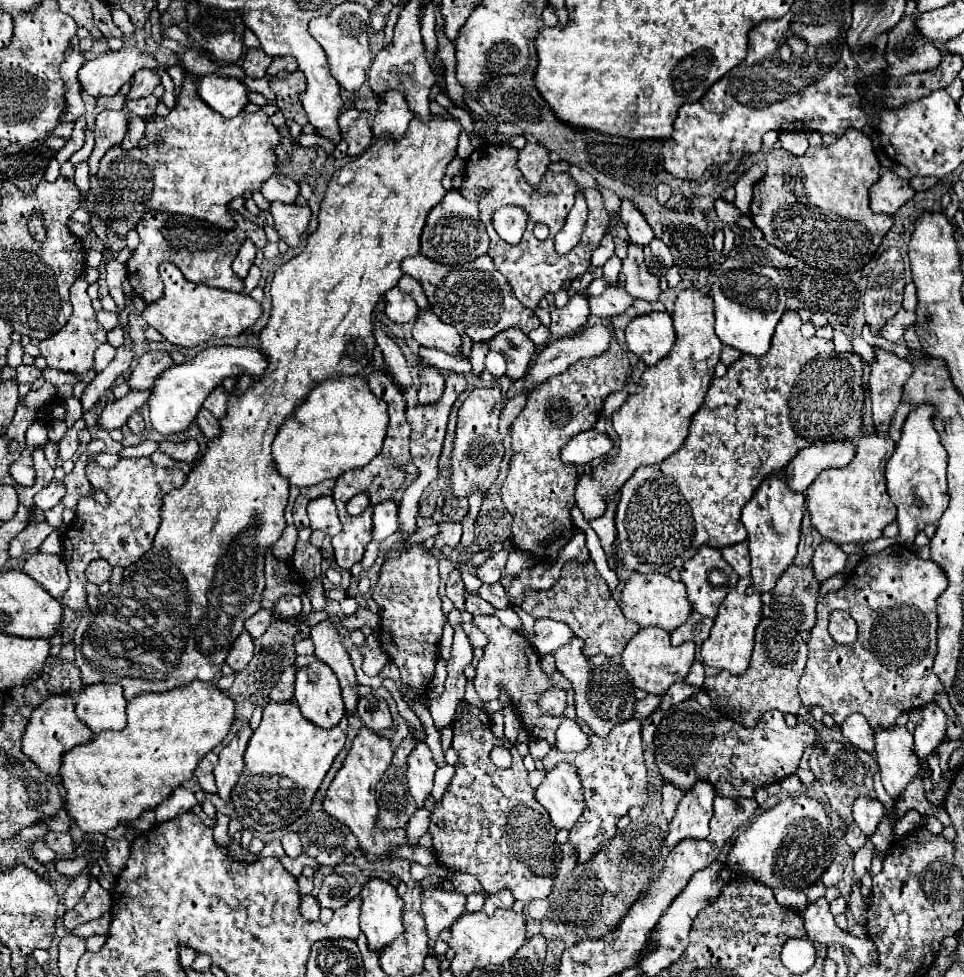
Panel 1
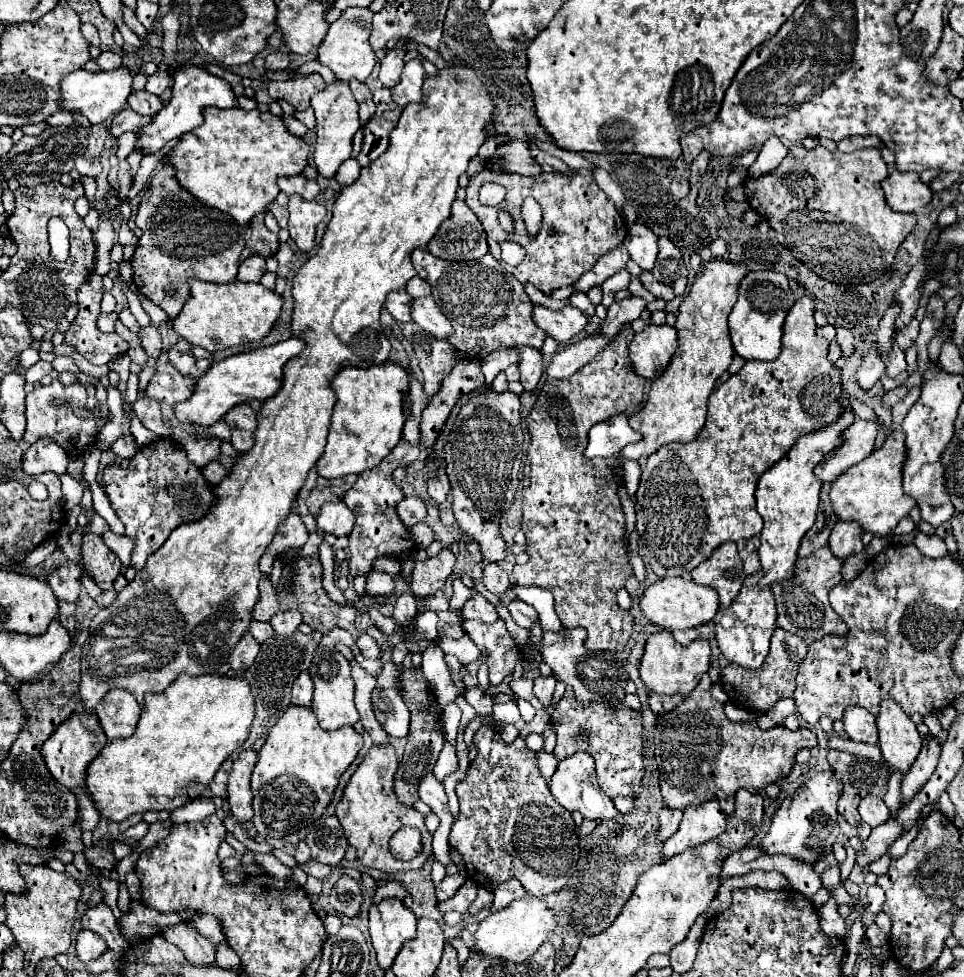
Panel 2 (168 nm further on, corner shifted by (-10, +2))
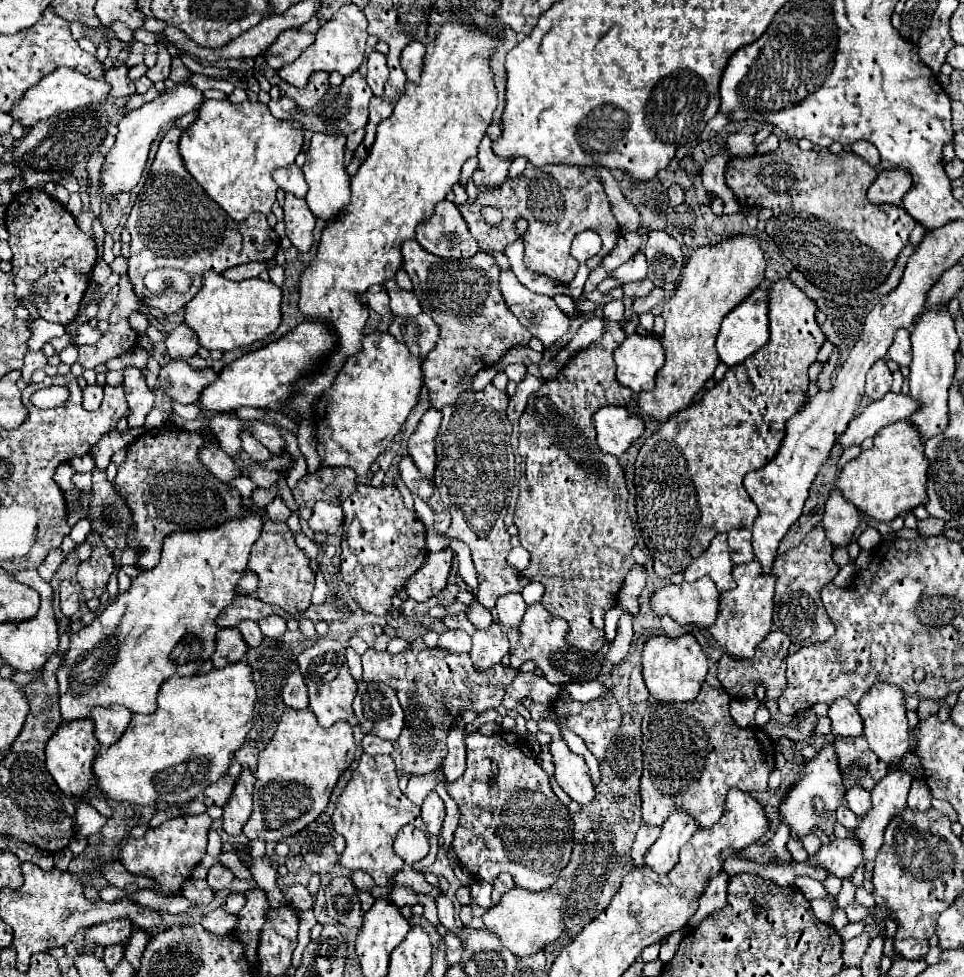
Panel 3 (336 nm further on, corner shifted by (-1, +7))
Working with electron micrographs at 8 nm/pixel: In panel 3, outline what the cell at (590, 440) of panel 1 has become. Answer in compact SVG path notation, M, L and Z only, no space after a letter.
M603 407L593 415L597 445L603 453L623 455L627 447L643 433L643 421L625 407Z

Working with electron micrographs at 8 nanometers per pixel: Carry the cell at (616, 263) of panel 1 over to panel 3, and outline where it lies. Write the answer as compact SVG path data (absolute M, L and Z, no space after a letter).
M609 301L603 305L603 315L611 321L625 321L623 319L623 301Z

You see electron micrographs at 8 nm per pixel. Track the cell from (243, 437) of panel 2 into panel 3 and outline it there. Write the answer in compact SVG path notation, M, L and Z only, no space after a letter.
M247 431L241 433L241 443L243 443L243 451L247 451L251 455L253 461L265 461L271 457L271 453L267 451L267 447L263 447L257 439L253 439Z

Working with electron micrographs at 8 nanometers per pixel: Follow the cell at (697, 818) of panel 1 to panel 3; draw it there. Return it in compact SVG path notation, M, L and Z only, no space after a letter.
M673 811L663 823L659 839L645 853L645 865L657 873L667 873L677 861L683 845L691 841L699 823L685 811Z

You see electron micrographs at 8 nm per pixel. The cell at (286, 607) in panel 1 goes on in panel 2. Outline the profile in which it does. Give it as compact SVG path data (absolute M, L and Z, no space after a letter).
M294 610L292 612L280 612L270 620L274 632L282 634L282 636L290 636L292 632L296 632L300 622L302 622L302 614L294 612Z

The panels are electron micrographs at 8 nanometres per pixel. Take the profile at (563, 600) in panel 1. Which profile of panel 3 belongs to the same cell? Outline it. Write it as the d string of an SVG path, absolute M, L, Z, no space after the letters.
M609 321L605 335L575 353L569 363L559 371L557 377L543 381L539 391L531 395L521 415L521 437L519 455L525 463L525 481L519 483L519 499L515 507L515 525L519 529L521 545L531 553L531 563L523 573L525 579L541 581L545 595L541 605L553 615L569 623L567 643L585 649L601 651L605 641L603 617L613 607L617 593L623 585L627 571L633 567L631 547L635 545L635 529L627 513L627 487L625 475L617 457L603 455L595 443L595 429L591 415L605 405L623 403L629 405L633 391L617 383L613 351L623 343L625 333L619 323Z

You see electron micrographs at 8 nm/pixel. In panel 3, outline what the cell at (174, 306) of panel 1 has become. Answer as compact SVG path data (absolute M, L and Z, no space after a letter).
M207 271L203 273L203 283L201 289L197 291L197 295L185 305L185 325L191 327L191 331L195 331L195 335L199 337L199 345L205 349L219 349L219 351L231 351L237 347L245 347L251 345L253 341L265 339L267 335L275 333L275 329L281 323L281 289L277 285L273 285L271 281L263 281L263 279L245 279L245 281L227 281L223 279L223 275Z

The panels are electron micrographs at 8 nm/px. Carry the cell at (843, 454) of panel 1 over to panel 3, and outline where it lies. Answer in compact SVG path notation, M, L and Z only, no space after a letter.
M887 393L883 399L873 401L863 413L855 415L847 427L847 431L839 437L837 445L849 449L853 445L861 445L867 437L875 437L875 433L895 421L907 419L915 411L915 401L903 393Z

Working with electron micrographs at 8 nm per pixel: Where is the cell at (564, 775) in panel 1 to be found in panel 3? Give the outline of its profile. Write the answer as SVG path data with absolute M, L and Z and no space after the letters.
M541 718L538 721L540 731L552 737L551 755L555 763L553 777L559 787L579 805L589 805L595 799L595 787L589 779L589 767L583 755L573 753L562 739L560 729L553 721Z

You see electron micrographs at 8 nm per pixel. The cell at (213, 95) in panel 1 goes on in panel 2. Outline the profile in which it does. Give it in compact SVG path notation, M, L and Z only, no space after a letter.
M182 64L178 72L174 72L174 88L172 88L172 98L170 102L156 114L152 116L152 122L142 126L138 132L138 140L134 150L142 152L144 156L148 154L156 154L158 150L164 148L164 144L168 144L174 138L184 136L186 132L190 132L192 128L196 128L203 124L203 110L208 106L216 106L216 108L234 108L236 106L236 96L230 88L230 84L218 76L212 76L210 72L206 72L200 66L194 64Z

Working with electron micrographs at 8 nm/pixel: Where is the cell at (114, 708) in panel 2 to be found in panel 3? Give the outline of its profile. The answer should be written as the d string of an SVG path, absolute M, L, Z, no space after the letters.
M109 705L109 707L95 707L93 709L93 721L95 721L95 737L101 743L101 747L109 747L125 733L131 711L123 705Z

